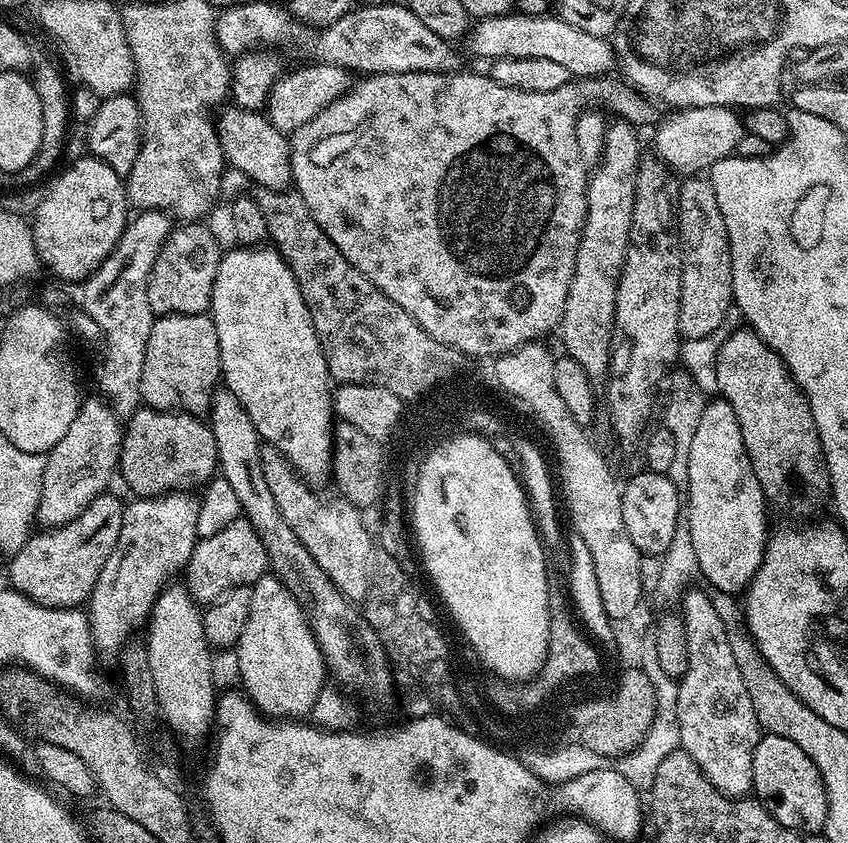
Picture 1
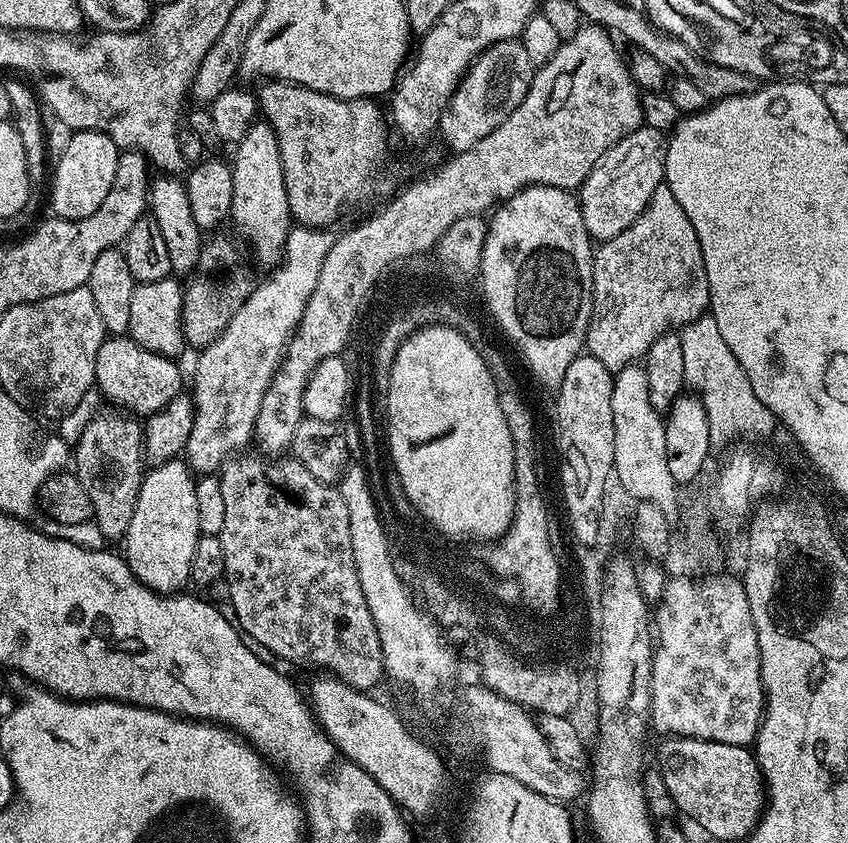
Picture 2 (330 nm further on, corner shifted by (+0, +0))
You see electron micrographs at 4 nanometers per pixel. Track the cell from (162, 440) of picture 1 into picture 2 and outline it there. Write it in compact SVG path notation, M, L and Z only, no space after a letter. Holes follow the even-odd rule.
M109 335L98 346L95 387L109 405L140 418L153 416L167 406L175 396L181 395L186 376L180 373L177 361L171 356L159 356L134 342L132 337Z

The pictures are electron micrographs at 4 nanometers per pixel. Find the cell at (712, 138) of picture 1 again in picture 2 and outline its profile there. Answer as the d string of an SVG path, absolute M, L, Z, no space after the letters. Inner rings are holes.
M641 126L631 132L622 142L618 142L609 148L600 161L594 166L594 170L585 178L584 183L578 189L578 199L582 210L582 222L586 222L586 230L593 241L603 242L622 234L626 226L630 226L642 214L642 210L650 202L654 190L664 183L664 150L666 147L665 133L656 128Z

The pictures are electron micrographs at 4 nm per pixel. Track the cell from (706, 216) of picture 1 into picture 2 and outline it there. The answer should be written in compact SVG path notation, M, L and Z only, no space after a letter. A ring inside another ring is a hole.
M660 184L642 210L642 214L622 234L603 241L592 257L592 321L586 337L587 355L598 358L602 366L613 370L627 368L643 361L654 338L667 332L687 329L700 315L709 311L710 286L706 282L706 266L698 234L686 218L686 210L678 206L678 198L670 194L670 186Z

